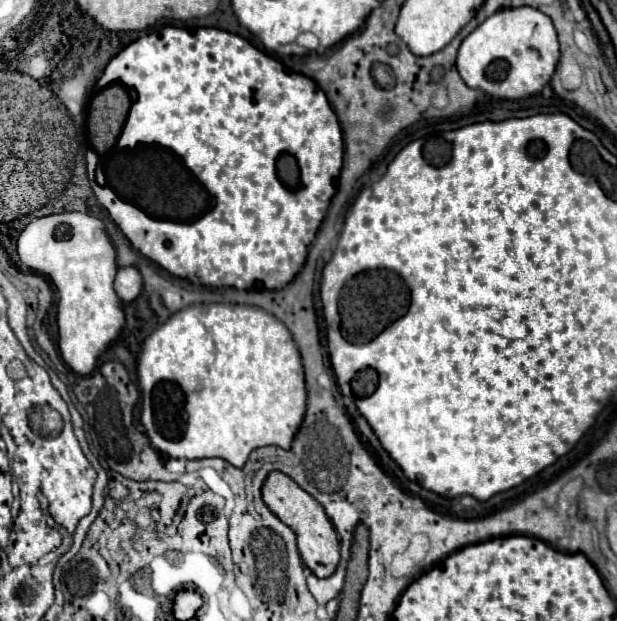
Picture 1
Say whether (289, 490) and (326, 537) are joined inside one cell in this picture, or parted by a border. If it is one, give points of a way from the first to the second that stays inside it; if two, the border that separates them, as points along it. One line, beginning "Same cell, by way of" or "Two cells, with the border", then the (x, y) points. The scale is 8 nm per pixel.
Same cell, by way of (310, 507), (321, 522)

